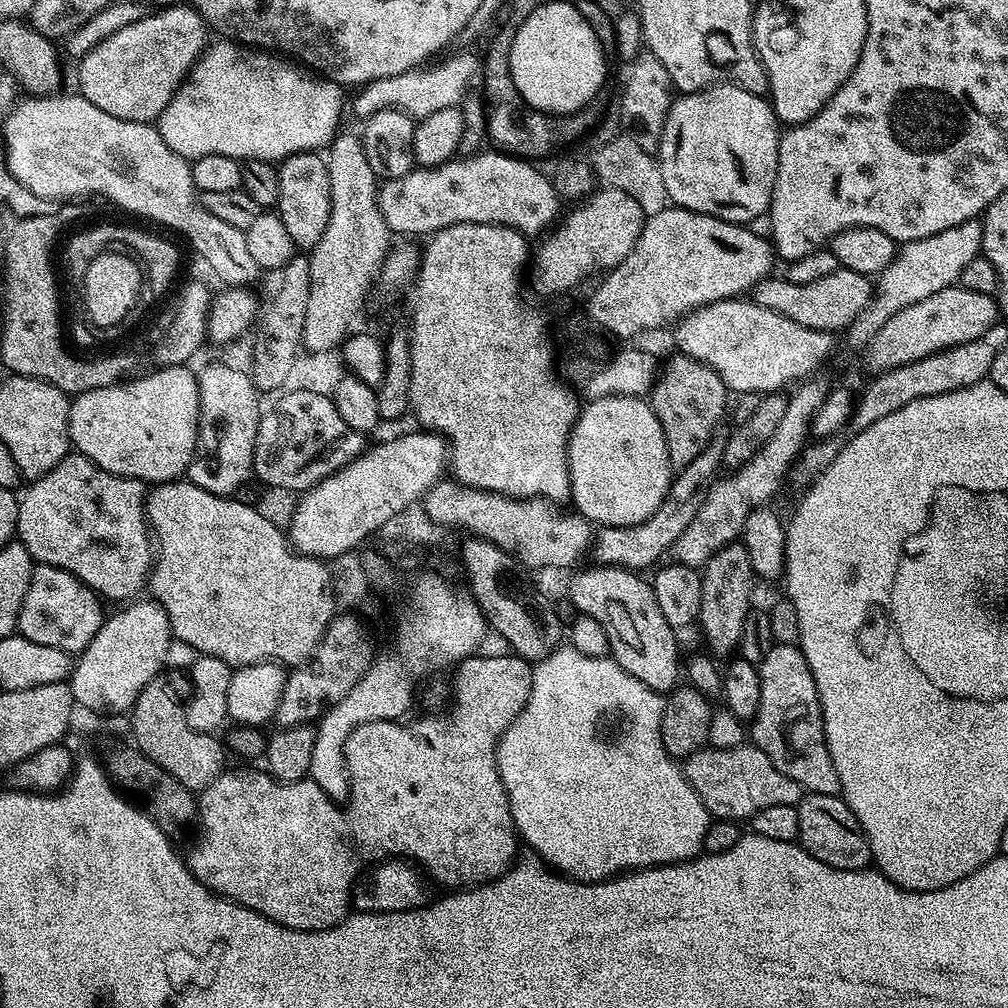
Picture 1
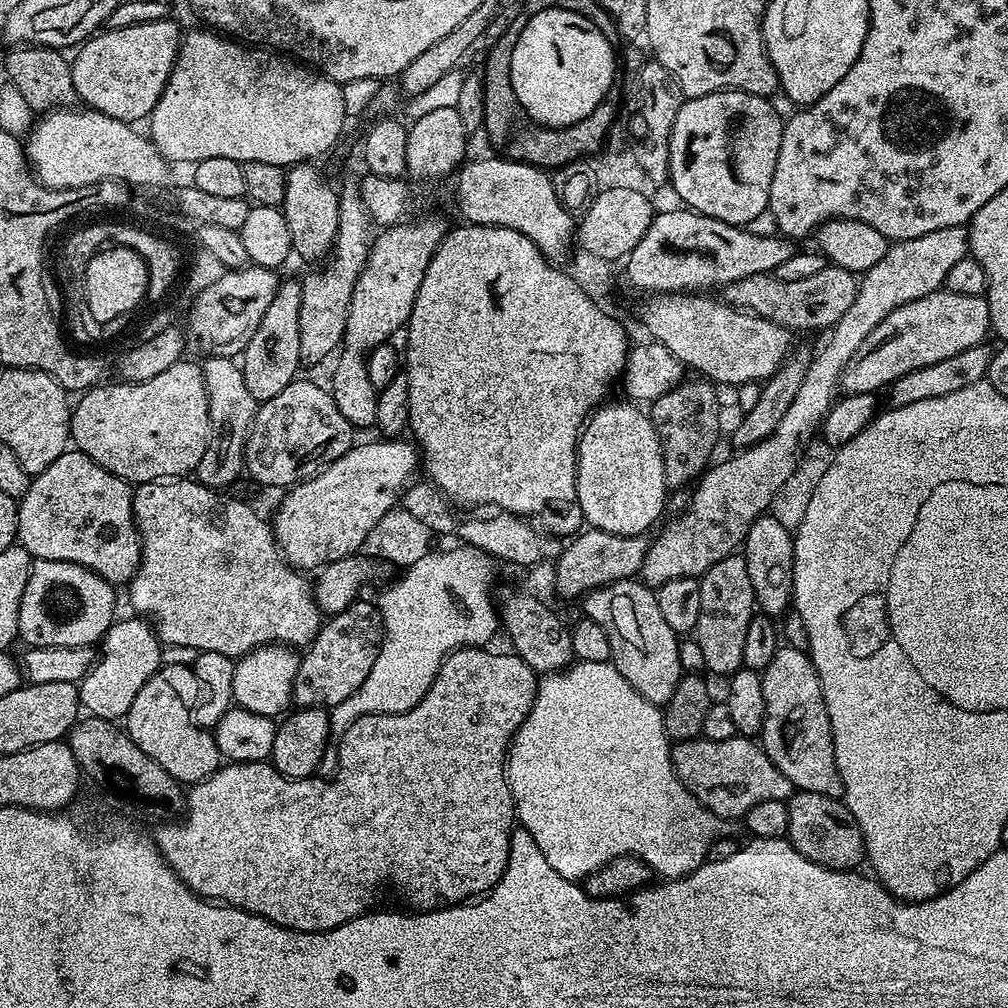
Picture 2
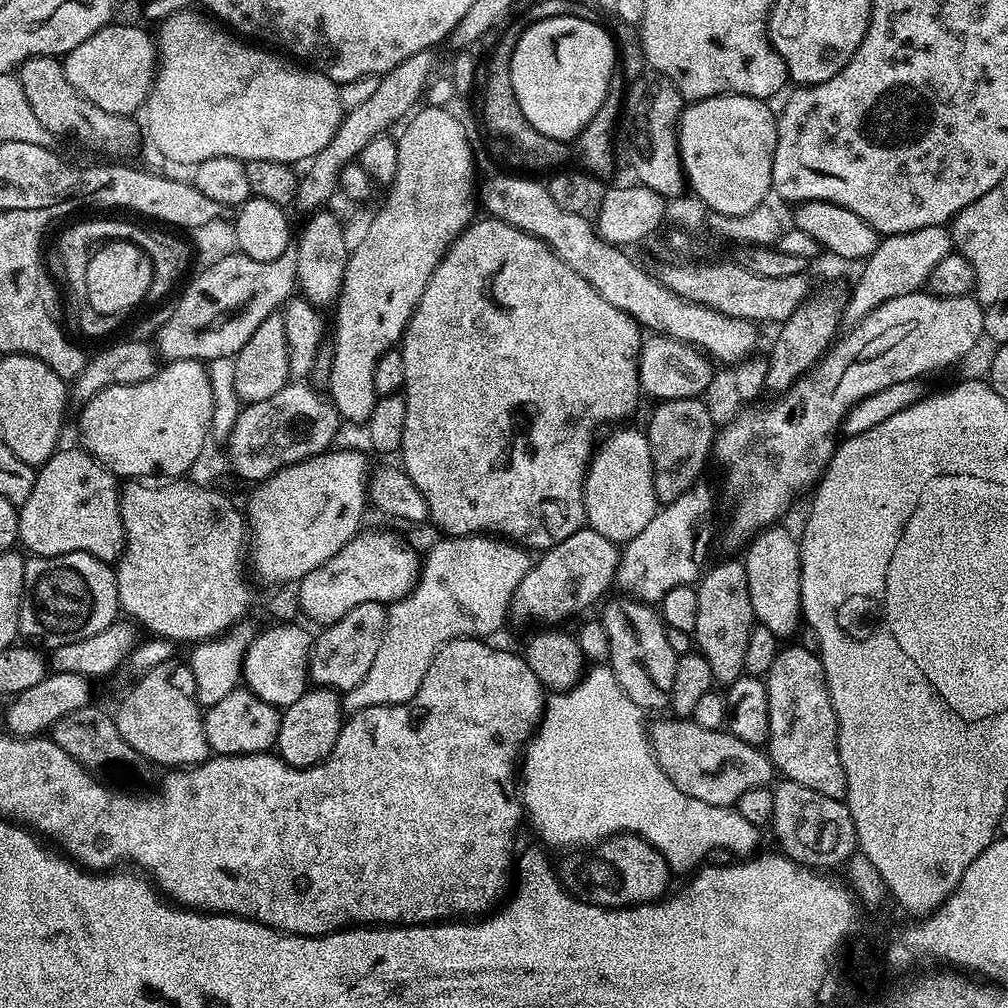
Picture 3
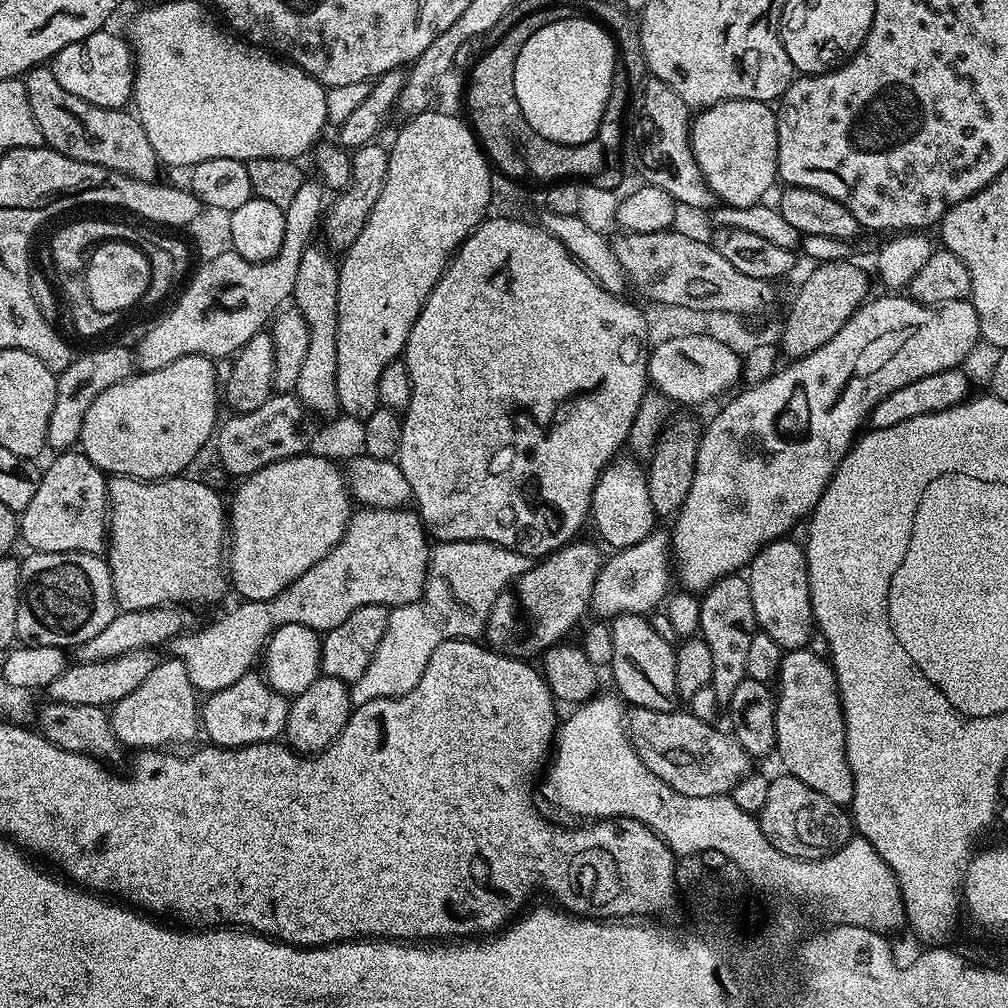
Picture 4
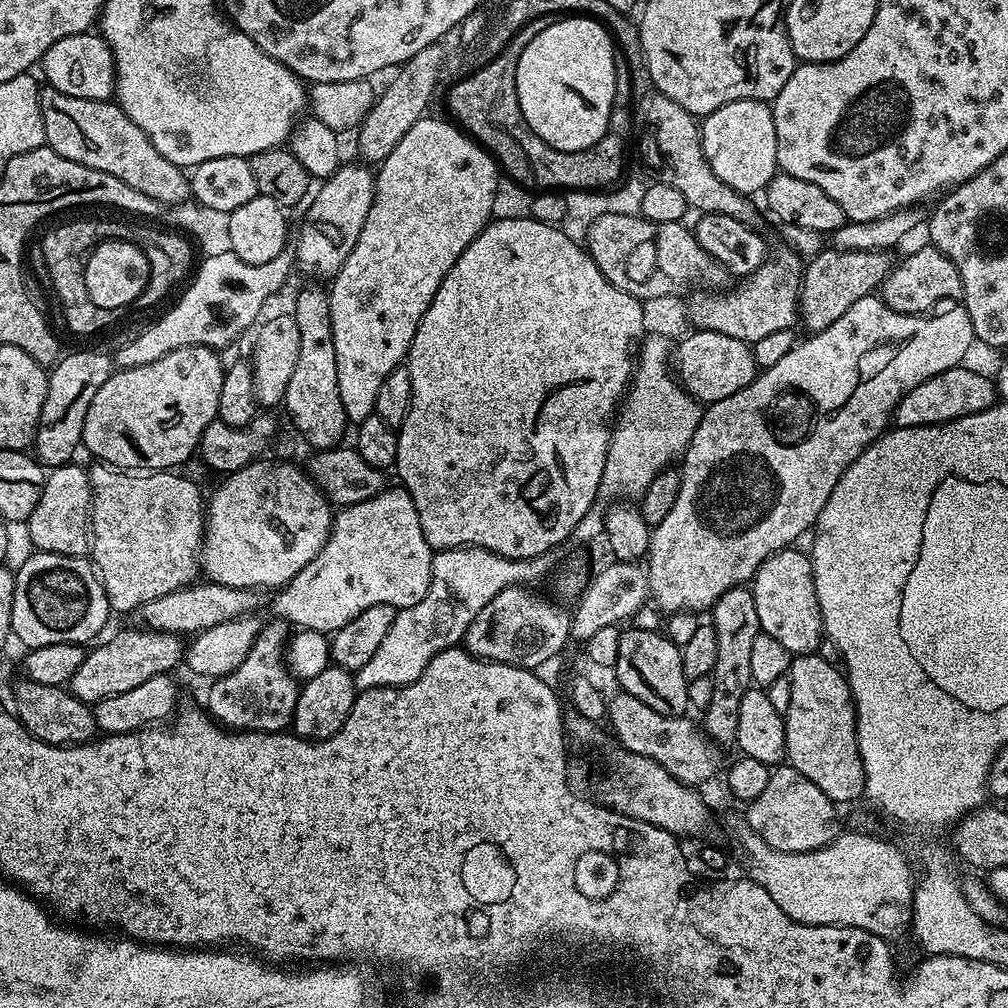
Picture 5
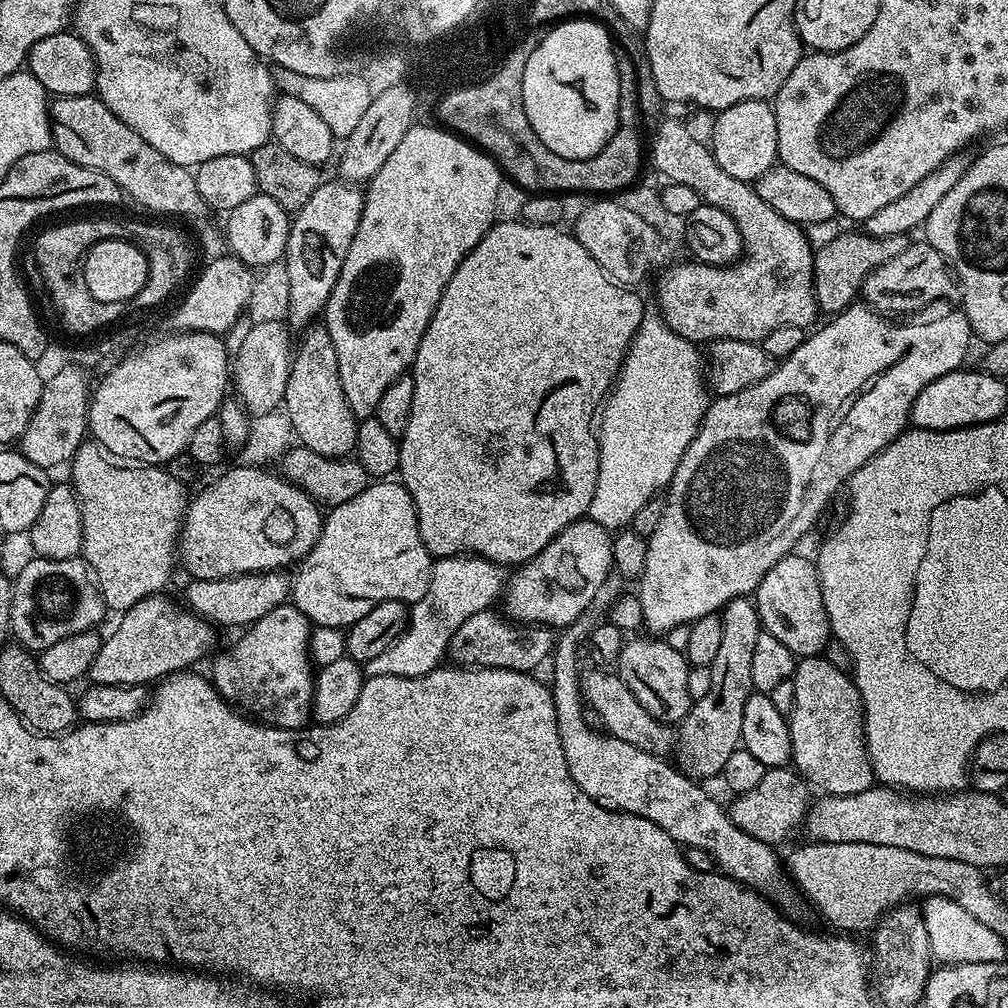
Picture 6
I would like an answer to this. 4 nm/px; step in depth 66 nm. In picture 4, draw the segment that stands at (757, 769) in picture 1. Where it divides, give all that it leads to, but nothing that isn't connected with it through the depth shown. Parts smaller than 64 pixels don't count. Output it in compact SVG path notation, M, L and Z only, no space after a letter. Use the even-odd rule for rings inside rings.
M633 707L626 716L628 739L646 767L678 794L694 798L727 796L750 771L748 752L742 750L735 736L716 726L694 718L687 710L663 712Z

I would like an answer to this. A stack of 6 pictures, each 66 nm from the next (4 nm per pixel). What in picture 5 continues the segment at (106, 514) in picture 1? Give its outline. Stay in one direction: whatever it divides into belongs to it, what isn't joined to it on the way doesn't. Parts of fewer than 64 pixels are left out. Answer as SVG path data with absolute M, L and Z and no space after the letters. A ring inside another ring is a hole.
M69 462L57 464L44 477L42 498L26 521L28 540L37 552L83 556L90 548L92 526L92 478L87 467Z

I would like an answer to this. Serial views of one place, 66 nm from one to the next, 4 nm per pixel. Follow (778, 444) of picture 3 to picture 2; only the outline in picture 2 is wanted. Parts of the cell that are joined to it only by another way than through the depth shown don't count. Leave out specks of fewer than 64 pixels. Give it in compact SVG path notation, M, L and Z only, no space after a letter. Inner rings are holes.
M947 290L926 294L926 298L918 298L906 306L898 306L898 310L882 318L882 322L878 322L878 326L874 326L874 330L866 334L866 342L858 346L854 358L844 367L840 384L845 393L887 389L898 378L902 378L902 374L910 374L910 370L922 370L922 366L930 366L934 362L942 362L942 358L962 354L962 350L970 350L970 346L975 344L984 344L984 335L989 335L991 326L990 310L984 296L954 294Z

